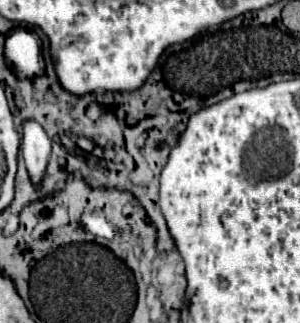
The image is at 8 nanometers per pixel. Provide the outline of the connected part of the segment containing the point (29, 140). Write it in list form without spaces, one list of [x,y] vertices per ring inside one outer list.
[[[33,121],[25,123],[23,137],[21,137],[21,153],[27,165],[31,183],[35,187],[41,187],[45,169],[51,157],[51,141],[39,123],[33,123]]]

